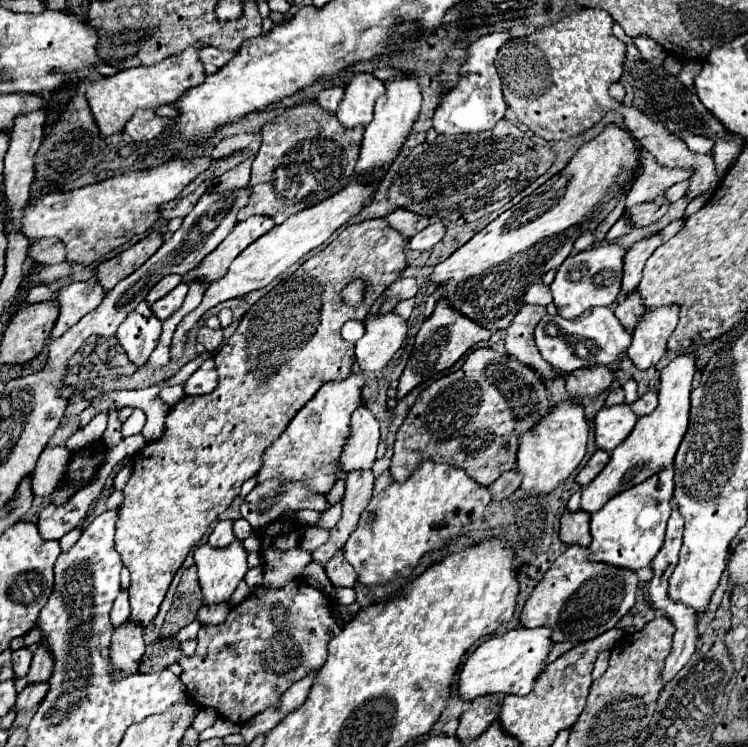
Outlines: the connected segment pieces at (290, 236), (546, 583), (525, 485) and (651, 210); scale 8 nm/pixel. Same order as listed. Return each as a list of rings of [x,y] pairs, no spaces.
[[[352,180],[346,188],[342,188],[334,196],[326,198],[322,204],[316,204],[312,208],[306,208],[306,210],[290,216],[286,222],[282,222],[280,226],[274,226],[270,232],[266,232],[256,242],[252,242],[246,250],[242,250],[234,258],[234,262],[230,264],[226,276],[216,280],[216,282],[210,282],[206,292],[204,292],[204,298],[202,298],[200,306],[196,310],[192,310],[188,316],[184,316],[184,320],[178,324],[178,328],[176,328],[174,336],[172,336],[172,344],[170,344],[170,360],[178,360],[182,356],[188,330],[202,318],[202,314],[206,310],[214,308],[216,304],[220,304],[224,300],[230,300],[230,298],[236,298],[236,296],[244,296],[248,292],[254,292],[258,288],[268,286],[276,276],[280,276],[284,270],[288,270],[294,262],[298,262],[310,250],[314,250],[320,244],[324,244],[336,228],[340,228],[354,214],[358,214],[360,208],[366,206],[372,200],[374,192],[376,192],[376,188],[370,188],[366,182]]]
[[[572,544],[554,560],[544,578],[532,590],[524,604],[520,622],[526,628],[552,628],[554,642],[584,642],[596,638],[614,628],[634,606],[638,582],[636,572],[628,572],[628,568],[612,568],[610,564],[592,564],[588,560],[588,548]]]
[[[562,400],[562,404],[554,406],[536,428],[520,436],[518,462],[516,470],[522,474],[522,490],[534,494],[550,494],[560,482],[564,482],[582,462],[586,454],[588,440],[588,420],[584,416],[584,408],[576,402]]]
[[[660,194],[654,202],[634,206],[626,214],[636,222],[636,226],[648,226],[648,224],[656,222],[666,212],[666,208],[668,208],[668,202],[664,200],[664,194]]]

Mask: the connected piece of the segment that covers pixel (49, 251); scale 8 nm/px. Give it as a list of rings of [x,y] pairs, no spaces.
[[[40,238],[40,240],[30,244],[28,256],[36,262],[42,262],[42,264],[56,264],[56,262],[62,262],[66,258],[66,250],[64,250],[64,244],[60,240]]]

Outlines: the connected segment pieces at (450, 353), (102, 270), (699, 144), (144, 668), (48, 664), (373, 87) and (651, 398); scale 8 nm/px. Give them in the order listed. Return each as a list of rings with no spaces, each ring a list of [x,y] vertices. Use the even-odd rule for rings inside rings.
[[[440,298],[432,316],[426,318],[416,334],[416,344],[412,348],[410,360],[400,376],[400,384],[398,384],[398,400],[402,396],[406,396],[414,386],[418,386],[420,382],[432,378],[434,374],[438,374],[440,370],[450,368],[466,350],[470,350],[474,344],[488,340],[490,338],[490,330],[474,324],[472,320],[468,320],[468,316],[460,316],[460,312],[456,312],[448,300]]]
[[[150,232],[146,238],[142,238],[128,250],[102,262],[96,270],[96,276],[100,284],[104,286],[104,290],[106,292],[112,290],[112,286],[116,286],[120,280],[130,276],[138,266],[142,266],[162,246],[162,242],[164,242],[164,236],[160,232]]]
[[[684,134],[682,140],[688,144],[688,148],[690,148],[694,154],[710,154],[712,148],[714,148],[714,142],[708,140],[708,138],[702,138],[702,136]]]
[[[174,636],[172,638],[160,638],[154,644],[146,646],[146,652],[140,660],[138,672],[142,672],[142,674],[162,672],[170,664],[174,664],[180,656],[182,656],[182,648],[180,648],[180,642]]]
[[[38,646],[38,650],[34,652],[26,680],[28,680],[28,684],[38,684],[40,680],[48,680],[50,674],[52,674],[52,656],[50,656],[48,648]]]
[[[372,74],[354,76],[344,88],[344,98],[336,110],[336,118],[344,128],[366,126],[374,116],[376,98],[384,96],[386,86]]]
[[[650,390],[644,396],[640,396],[636,402],[632,402],[630,408],[634,408],[634,412],[638,416],[644,416],[644,414],[650,414],[656,408],[656,404],[658,404],[658,396],[654,390]]]

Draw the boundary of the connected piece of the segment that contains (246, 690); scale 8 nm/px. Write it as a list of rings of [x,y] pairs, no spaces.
[[[296,578],[282,588],[256,588],[242,604],[230,610],[222,624],[202,626],[198,632],[198,648],[194,656],[182,656],[178,660],[184,670],[180,680],[188,690],[188,698],[192,698],[202,708],[208,706],[218,710],[224,718],[236,724],[244,724],[268,706],[276,706],[284,690],[326,662],[326,646],[330,638],[342,630],[332,612],[334,606],[330,598],[312,588],[312,584],[302,578]]]

